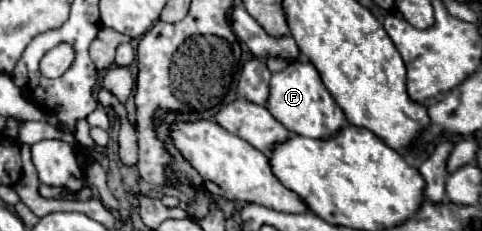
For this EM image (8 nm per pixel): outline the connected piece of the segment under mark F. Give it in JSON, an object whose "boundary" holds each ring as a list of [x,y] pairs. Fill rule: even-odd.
{"boundary":[[[295,61],[279,73],[271,75],[267,111],[281,123],[289,133],[297,133],[313,139],[327,139],[335,135],[349,121],[341,107],[335,103],[327,87],[321,83],[317,69],[309,61]]]}

